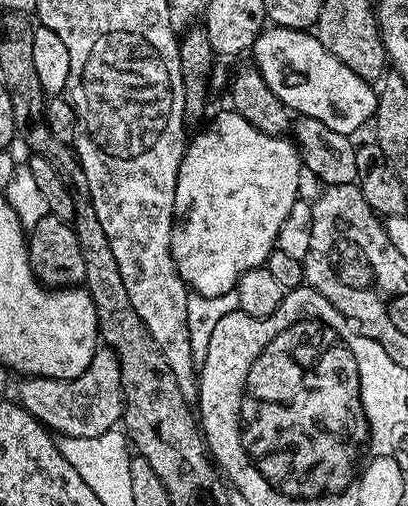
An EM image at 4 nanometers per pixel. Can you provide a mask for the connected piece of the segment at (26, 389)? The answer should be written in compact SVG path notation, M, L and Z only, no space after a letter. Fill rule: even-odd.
M104 345L98 346L91 357L91 365L87 365L79 377L48 379L34 375L22 378L20 382L21 388L18 389L16 398L21 406L58 436L98 438L122 422L125 398L121 388L121 366L117 364L116 353Z

